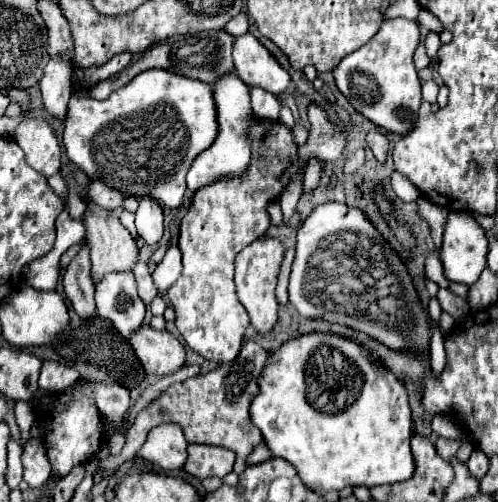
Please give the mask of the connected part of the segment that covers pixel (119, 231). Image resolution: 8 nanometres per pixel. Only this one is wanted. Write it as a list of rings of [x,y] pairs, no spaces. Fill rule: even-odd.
[[[76,171],[74,173],[74,181],[80,189],[84,189],[84,199],[86,199],[86,211],[84,211],[84,217],[82,217],[82,223],[86,227],[86,243],[90,247],[90,261],[92,261],[92,277],[94,281],[98,281],[100,277],[104,277],[106,273],[112,273],[112,271],[130,271],[132,265],[138,261],[138,247],[136,247],[136,241],[134,237],[128,233],[128,229],[118,221],[118,213],[114,211],[106,211],[98,205],[94,205],[94,201],[88,197],[86,193],[86,187],[90,187],[90,179],[82,173],[82,171]]]

